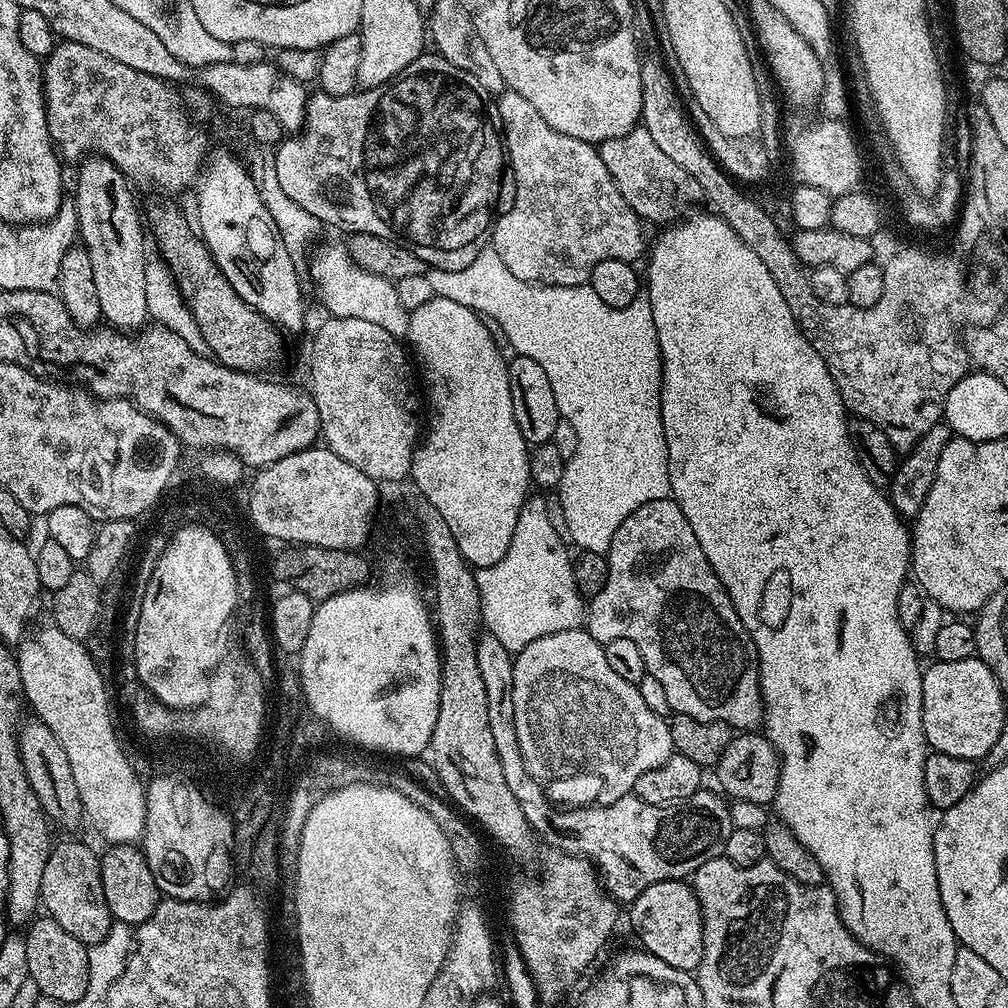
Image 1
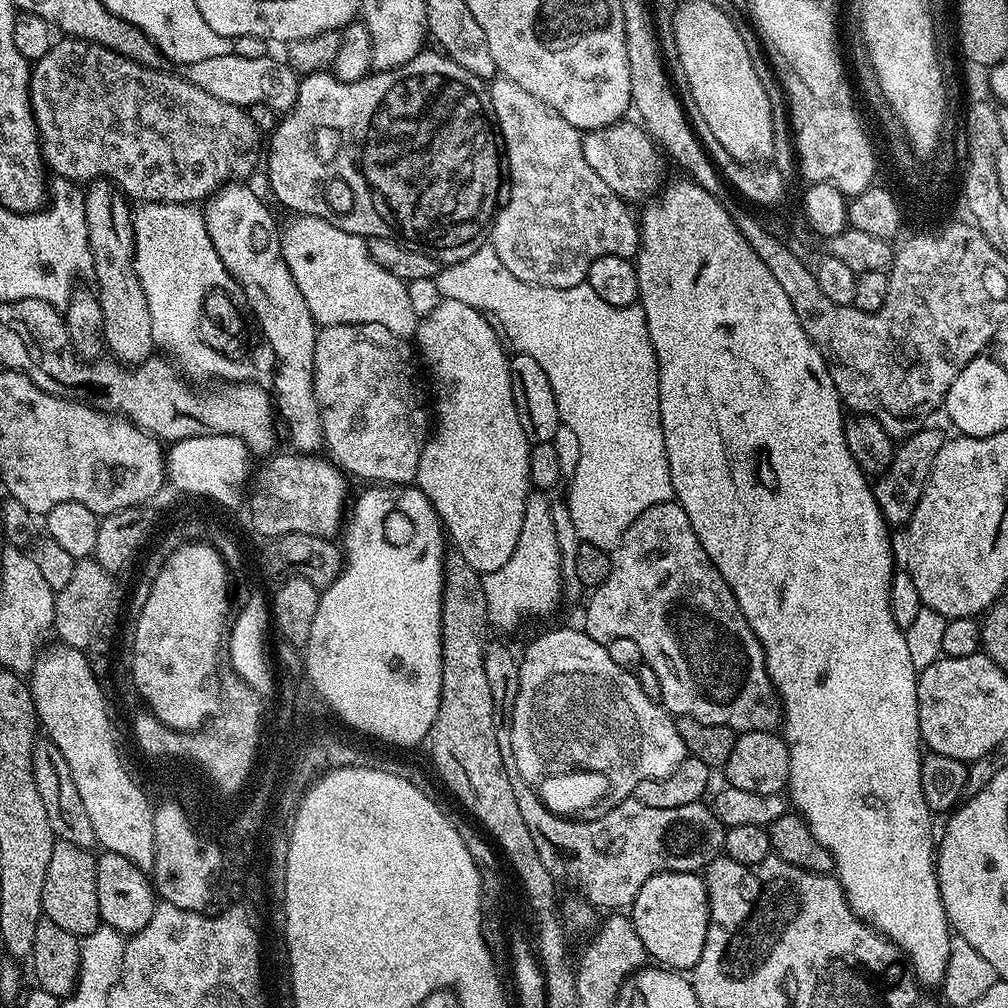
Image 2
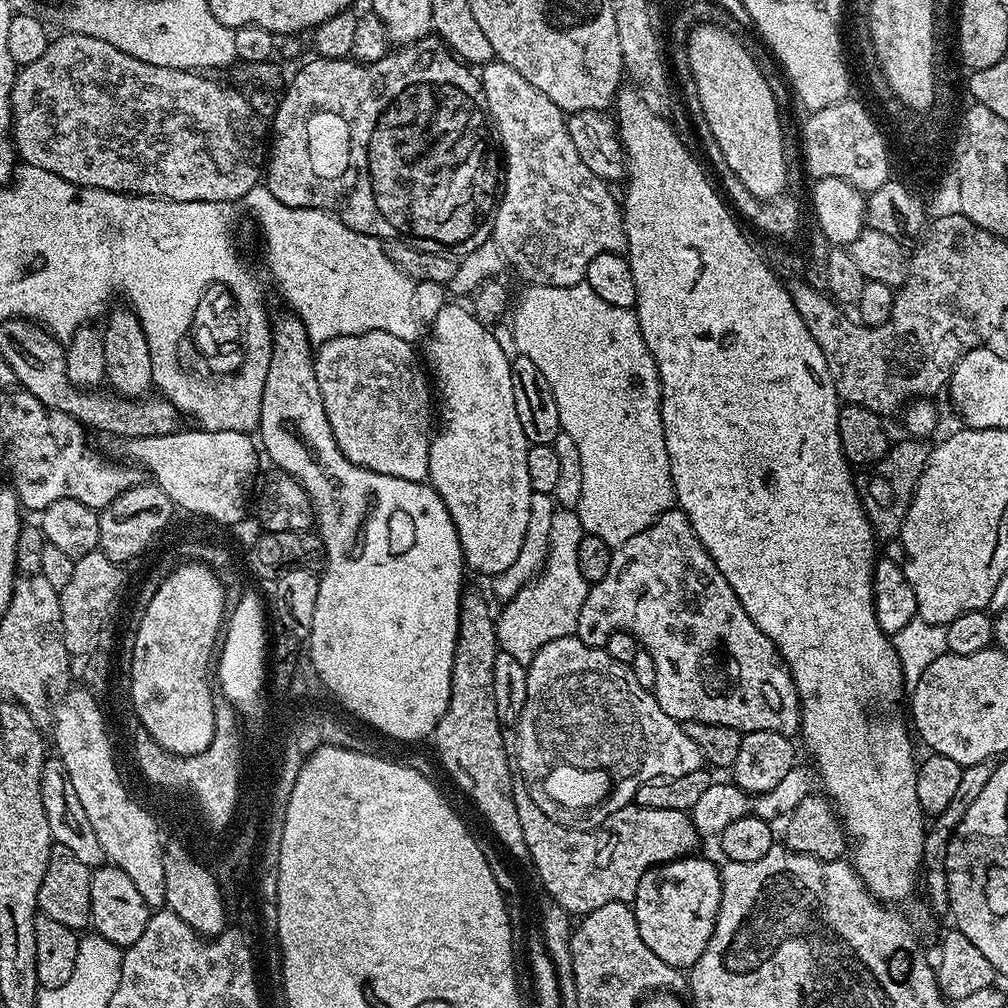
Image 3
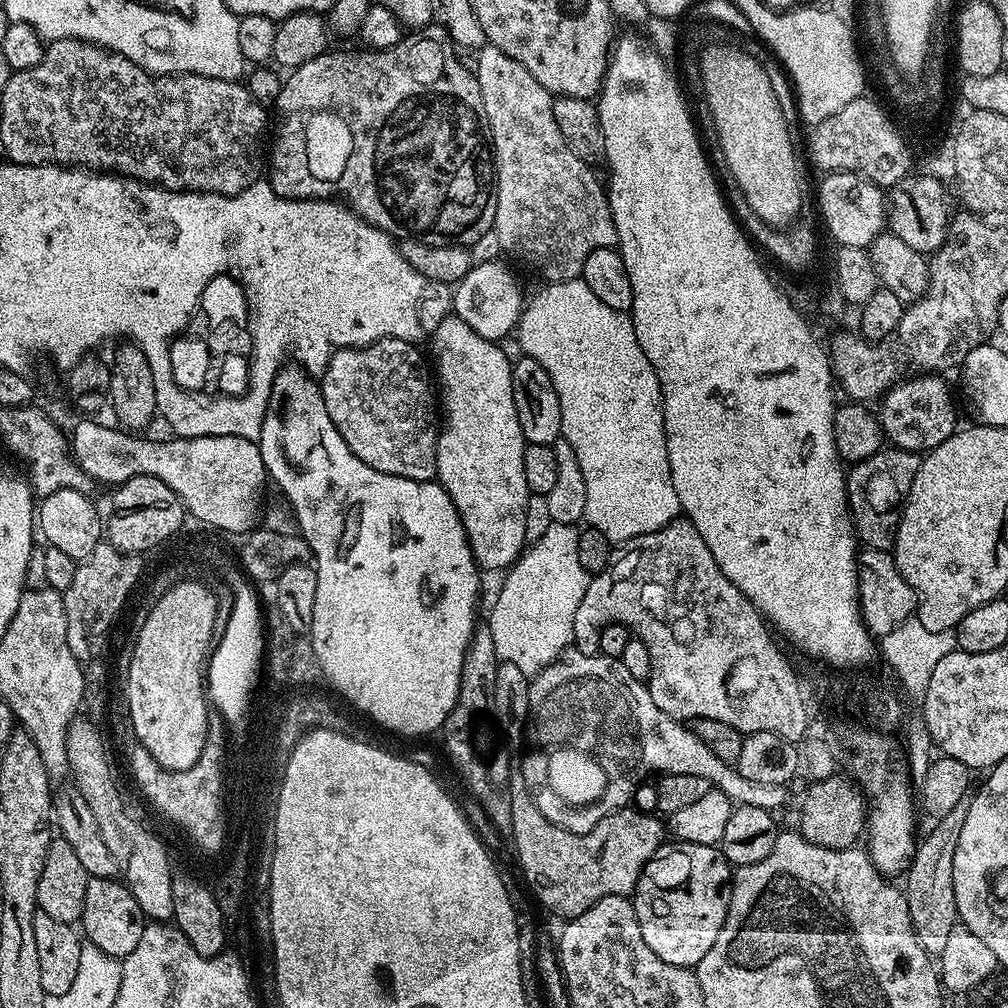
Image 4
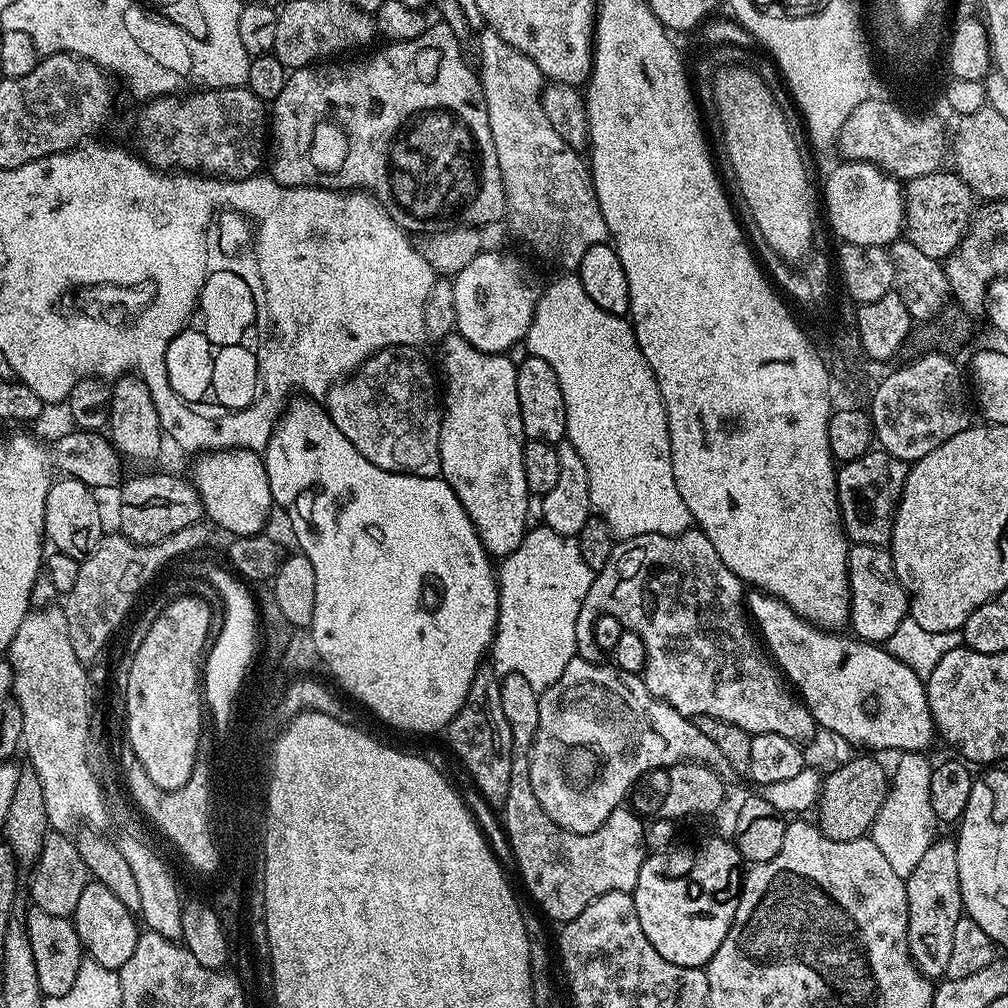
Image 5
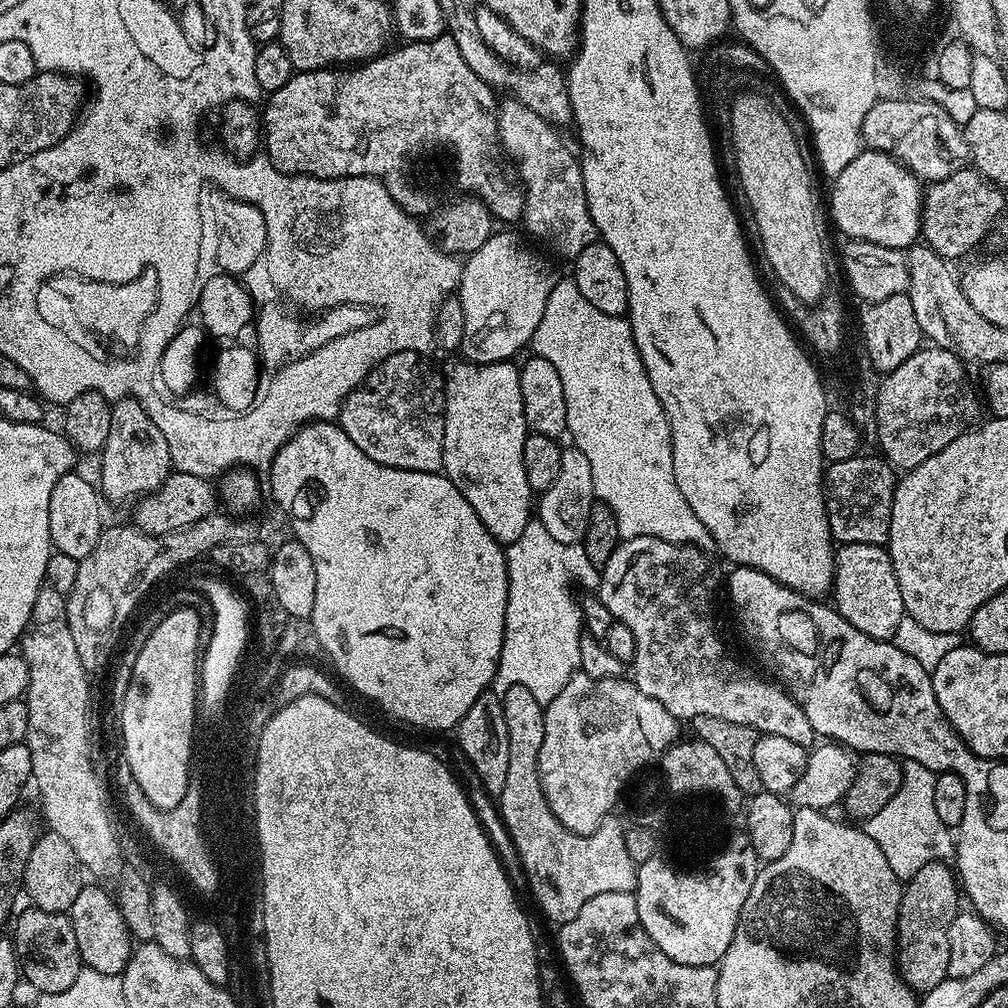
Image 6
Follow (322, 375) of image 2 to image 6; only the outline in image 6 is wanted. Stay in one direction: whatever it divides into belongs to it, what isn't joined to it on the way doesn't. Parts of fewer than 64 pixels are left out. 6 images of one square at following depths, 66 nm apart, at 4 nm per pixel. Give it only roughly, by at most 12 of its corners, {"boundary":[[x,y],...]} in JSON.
{"boundary":[[390,354],[342,402],[366,458],[443,469],[445,377]]}

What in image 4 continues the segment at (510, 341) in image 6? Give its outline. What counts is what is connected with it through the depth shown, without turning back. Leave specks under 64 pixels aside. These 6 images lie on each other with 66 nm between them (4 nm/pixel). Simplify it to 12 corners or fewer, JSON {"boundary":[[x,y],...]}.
{"boundary":[[496,258],[455,285],[455,315],[487,340],[517,331],[526,296]]}

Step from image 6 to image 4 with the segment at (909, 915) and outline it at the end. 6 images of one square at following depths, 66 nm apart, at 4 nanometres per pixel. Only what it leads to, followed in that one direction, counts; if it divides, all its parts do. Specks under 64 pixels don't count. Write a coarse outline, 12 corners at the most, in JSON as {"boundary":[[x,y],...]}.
{"boundary":[[968,800],[917,843],[902,891],[918,942],[942,954],[958,923],[954,854]]}

